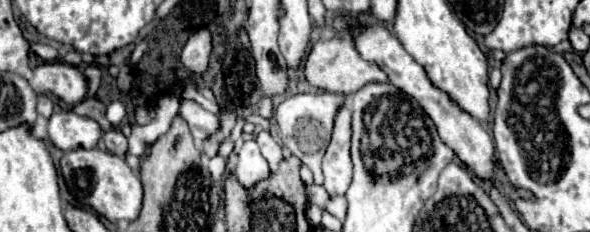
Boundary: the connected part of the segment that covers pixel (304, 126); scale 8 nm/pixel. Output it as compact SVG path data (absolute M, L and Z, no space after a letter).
M331 92L295 94L285 98L275 110L275 120L283 138L283 146L311 168L315 184L323 184L321 158L325 154L325 148L329 146L329 136L333 132L333 116L337 116L337 108L341 108L343 102L345 98L341 94L331 94Z

